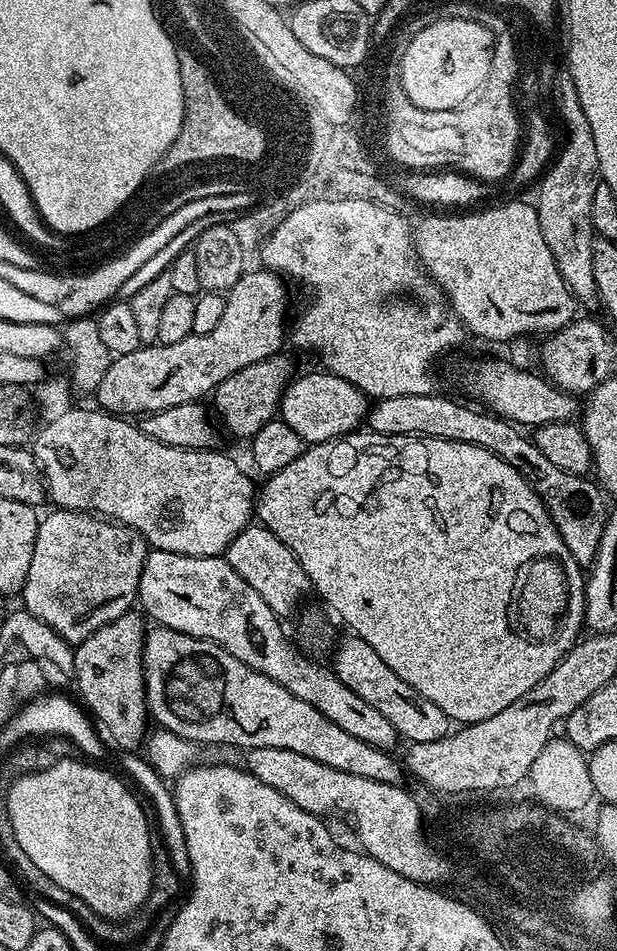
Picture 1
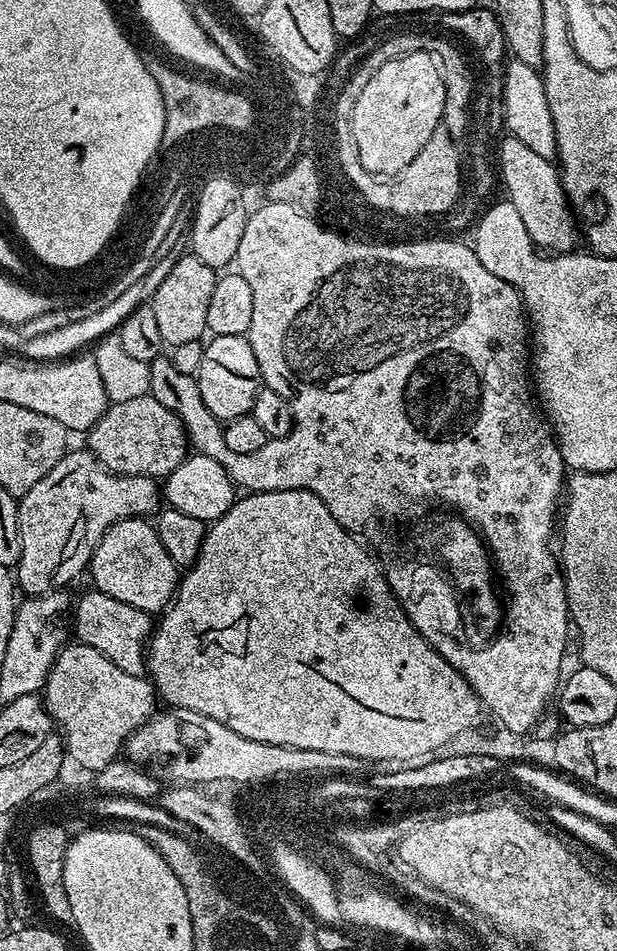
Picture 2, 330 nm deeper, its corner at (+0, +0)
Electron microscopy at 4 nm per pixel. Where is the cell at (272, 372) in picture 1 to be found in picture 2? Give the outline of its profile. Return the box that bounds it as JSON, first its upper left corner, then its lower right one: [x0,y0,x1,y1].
[86,394,190,478]

